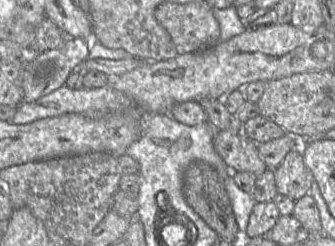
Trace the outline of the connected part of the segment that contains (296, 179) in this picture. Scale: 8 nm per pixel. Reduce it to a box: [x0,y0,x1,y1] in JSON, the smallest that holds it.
[273,145,314,201]

